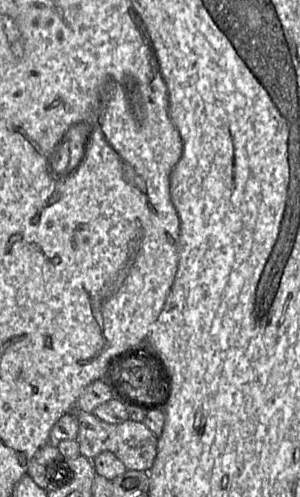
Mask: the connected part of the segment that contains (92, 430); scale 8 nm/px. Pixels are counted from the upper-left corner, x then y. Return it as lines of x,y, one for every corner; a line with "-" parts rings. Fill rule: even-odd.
74,409
79,423
77,442
80,454
93,460
104,451
112,452
127,470
147,471
152,468
157,456
158,438
143,422
126,420
119,424
107,423
97,418
94,413

